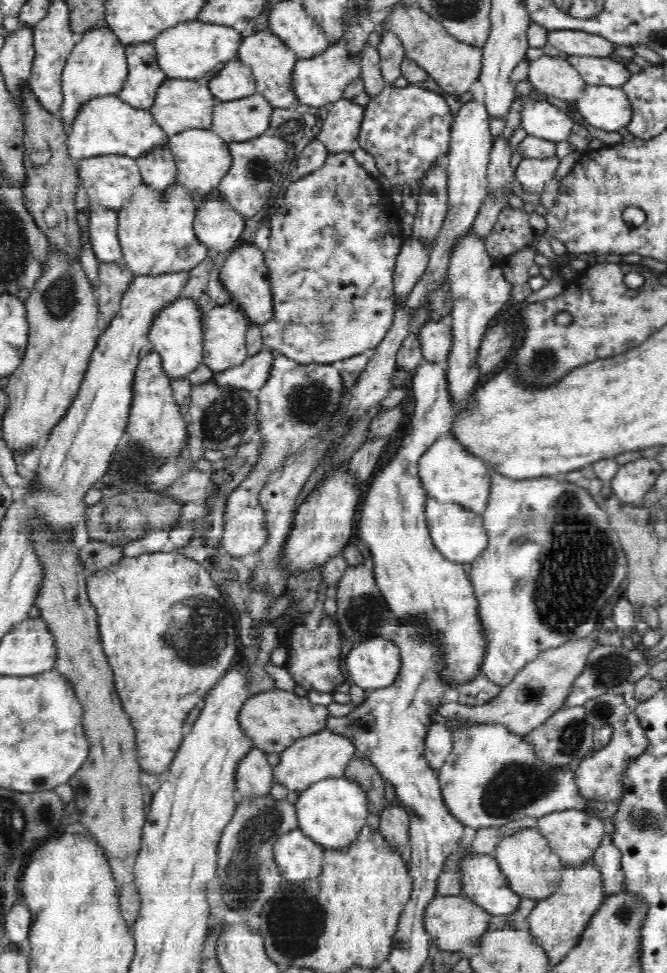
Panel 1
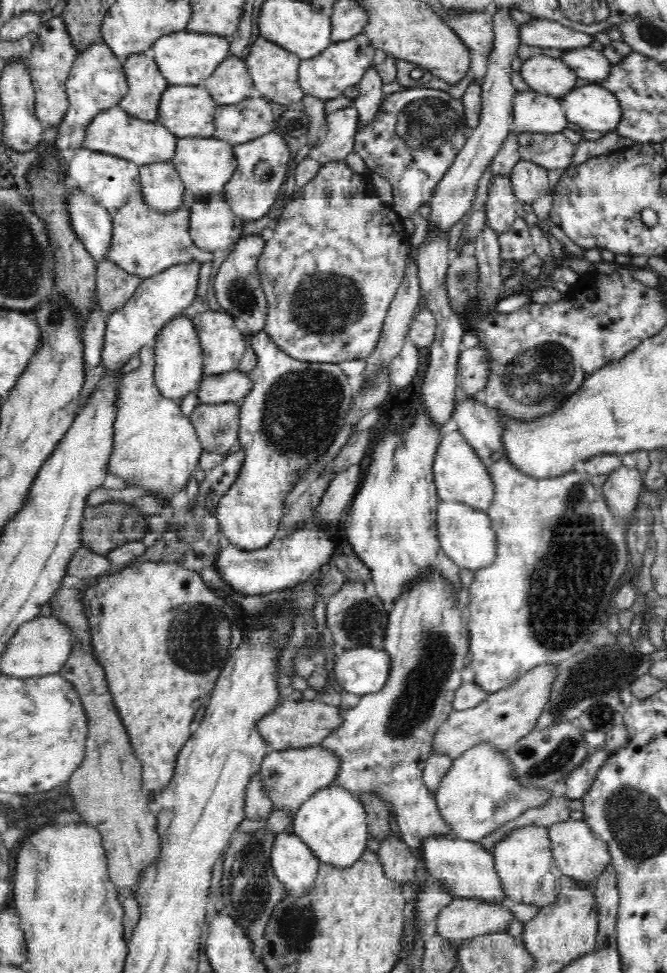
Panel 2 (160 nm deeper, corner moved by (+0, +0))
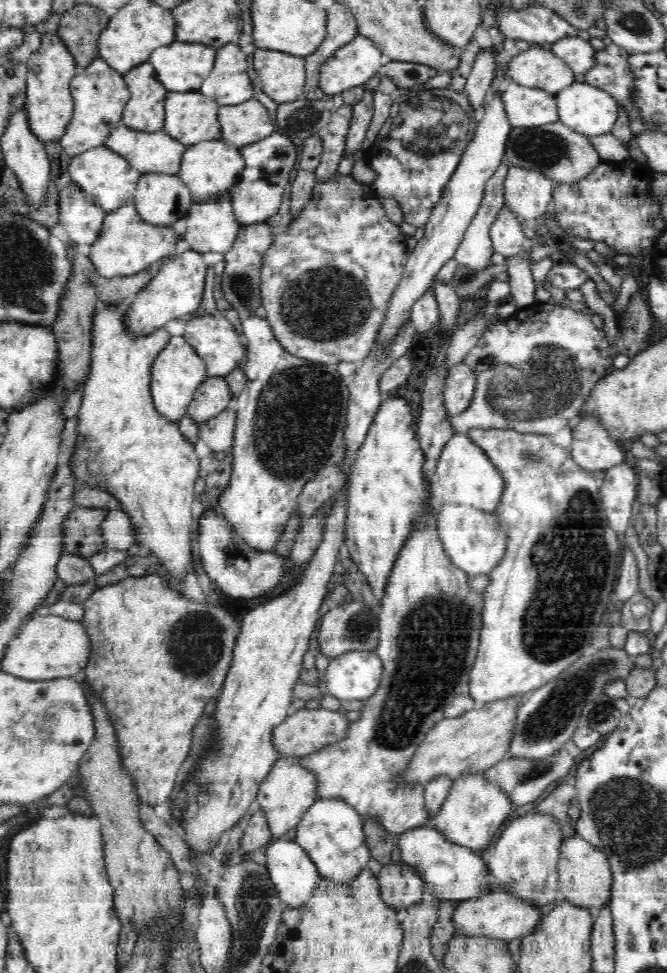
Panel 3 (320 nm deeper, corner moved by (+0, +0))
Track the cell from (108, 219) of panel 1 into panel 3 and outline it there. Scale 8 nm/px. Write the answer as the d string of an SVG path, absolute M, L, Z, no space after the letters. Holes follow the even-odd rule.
M76 184L65 186L59 192L59 223L65 226L71 240L77 245L92 245L101 236L107 213L98 203L86 197L86 193Z

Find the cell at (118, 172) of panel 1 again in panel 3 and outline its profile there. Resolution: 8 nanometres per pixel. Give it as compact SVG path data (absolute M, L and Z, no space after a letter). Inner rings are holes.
M104 144L71 157L68 172L74 184L86 193L86 197L98 203L107 212L132 202L134 191L142 175L124 157L106 148Z

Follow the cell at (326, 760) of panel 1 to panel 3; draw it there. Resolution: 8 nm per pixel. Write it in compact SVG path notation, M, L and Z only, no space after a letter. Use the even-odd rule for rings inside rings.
M278 758L268 777L260 784L255 800L255 807L262 808L266 814L265 817L269 821L273 841L282 839L286 832L298 827L304 814L317 799L316 788L318 788L316 773L300 767L298 758L294 759L293 763Z

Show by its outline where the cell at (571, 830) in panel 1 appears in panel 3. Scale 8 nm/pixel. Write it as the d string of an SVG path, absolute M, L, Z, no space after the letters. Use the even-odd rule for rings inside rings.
M575 834L564 838L559 848L558 868L559 895L562 900L569 900L578 907L590 908L590 911L602 911L611 900L613 874L607 855L589 840Z

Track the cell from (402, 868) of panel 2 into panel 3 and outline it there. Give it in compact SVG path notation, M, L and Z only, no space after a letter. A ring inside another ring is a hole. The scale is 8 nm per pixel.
M392 860L390 864L382 866L379 883L382 900L398 911L422 902L422 894L426 890L424 881L414 868L400 860Z

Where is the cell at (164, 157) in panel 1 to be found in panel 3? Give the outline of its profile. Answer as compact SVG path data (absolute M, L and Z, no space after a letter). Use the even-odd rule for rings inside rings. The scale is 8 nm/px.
M164 171L141 175L132 202L142 219L163 227L185 218L194 203L186 183L178 175Z

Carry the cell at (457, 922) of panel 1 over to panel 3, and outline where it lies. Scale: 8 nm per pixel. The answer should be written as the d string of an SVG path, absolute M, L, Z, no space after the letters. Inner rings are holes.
M494 883L492 890L485 895L459 902L452 918L456 934L469 937L501 938L506 941L513 938L521 939L534 931L539 919L543 916L538 907L520 901L518 897L499 888L497 883Z

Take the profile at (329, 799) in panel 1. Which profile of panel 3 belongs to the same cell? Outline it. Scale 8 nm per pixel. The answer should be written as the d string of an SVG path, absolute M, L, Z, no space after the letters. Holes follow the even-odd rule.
M316 799L296 828L295 842L313 859L321 878L349 883L371 857L363 824L362 816L344 799Z

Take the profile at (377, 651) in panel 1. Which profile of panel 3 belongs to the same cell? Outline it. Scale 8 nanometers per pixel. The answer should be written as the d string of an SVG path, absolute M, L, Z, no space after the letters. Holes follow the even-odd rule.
M350 651L332 659L324 672L324 688L339 700L370 698L380 686L381 658L373 651Z

